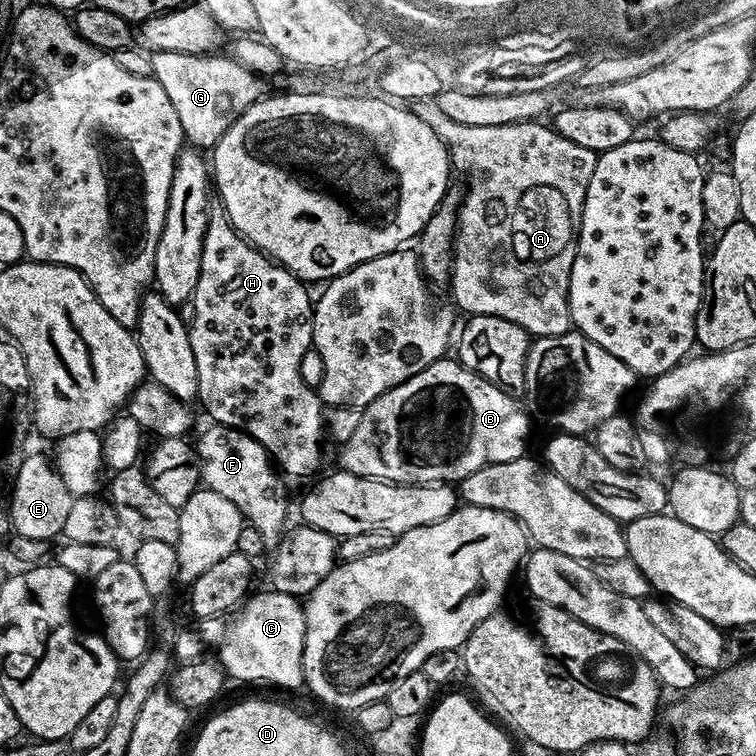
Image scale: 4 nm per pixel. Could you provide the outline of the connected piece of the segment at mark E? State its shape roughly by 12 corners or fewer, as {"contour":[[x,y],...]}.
{"contour":[[24,456],[10,494],[15,535],[51,541],[74,497],[55,463]]}

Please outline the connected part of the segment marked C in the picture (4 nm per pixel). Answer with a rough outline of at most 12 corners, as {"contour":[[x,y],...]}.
{"contour":[[253,595],[227,625],[231,679],[304,684],[304,604]]}

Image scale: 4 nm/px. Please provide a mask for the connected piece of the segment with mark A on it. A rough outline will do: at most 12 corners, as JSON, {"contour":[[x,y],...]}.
{"contour":[[410,111],[468,176],[450,289],[529,337],[573,327],[594,150]]}

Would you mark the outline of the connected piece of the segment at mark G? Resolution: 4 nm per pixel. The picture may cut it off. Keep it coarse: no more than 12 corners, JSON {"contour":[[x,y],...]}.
{"contour":[[153,52],[193,149],[265,95],[231,55]]}

